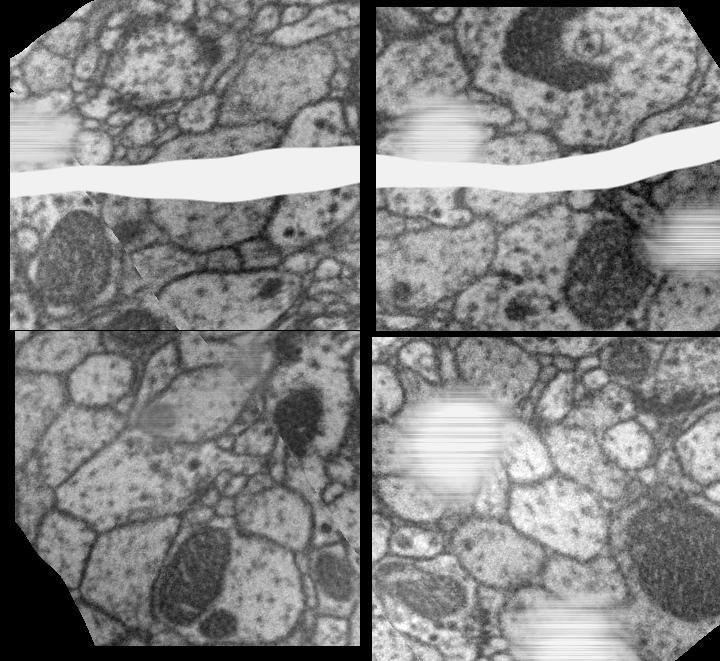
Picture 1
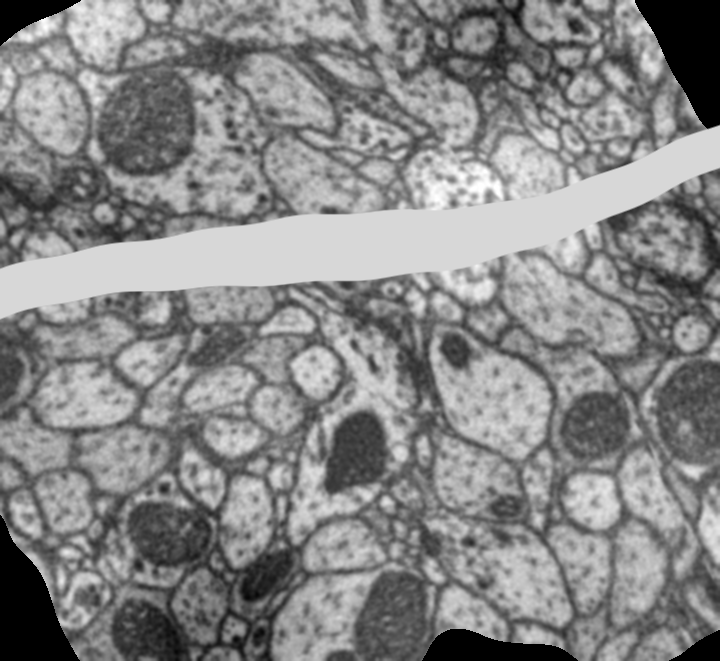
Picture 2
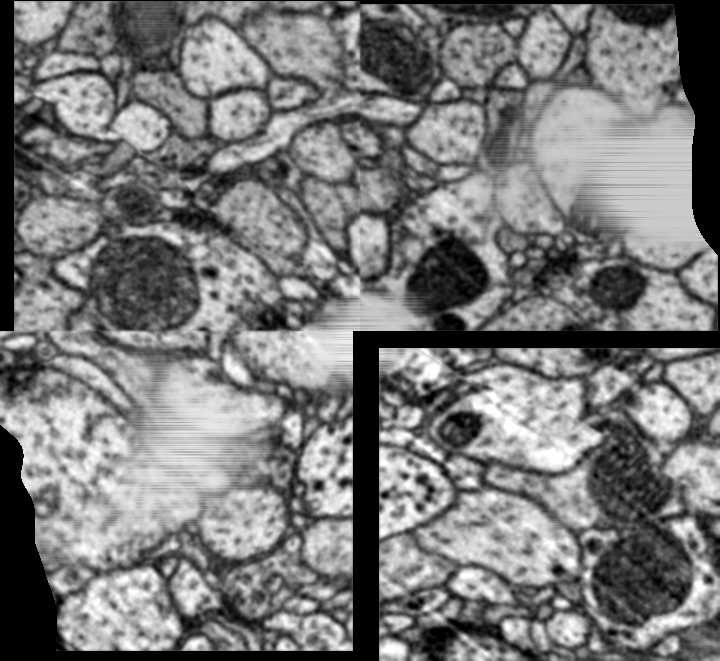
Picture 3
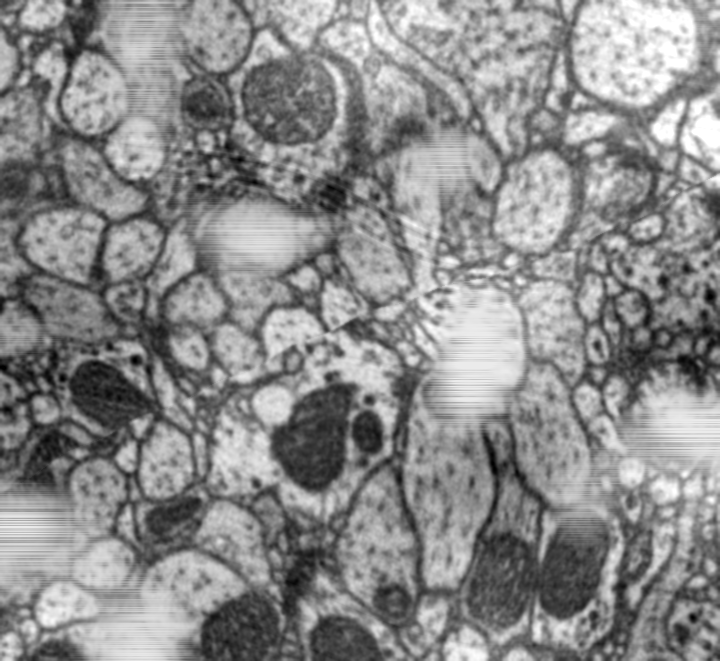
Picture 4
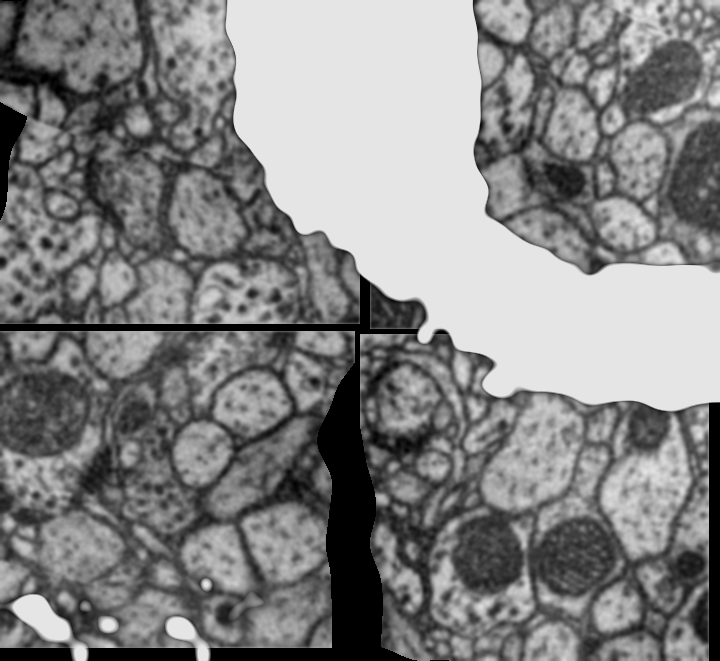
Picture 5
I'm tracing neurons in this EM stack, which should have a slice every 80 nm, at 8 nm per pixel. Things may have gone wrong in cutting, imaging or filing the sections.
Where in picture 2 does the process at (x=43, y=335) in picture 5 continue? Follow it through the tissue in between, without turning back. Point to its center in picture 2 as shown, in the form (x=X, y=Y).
(x=103, y=23)

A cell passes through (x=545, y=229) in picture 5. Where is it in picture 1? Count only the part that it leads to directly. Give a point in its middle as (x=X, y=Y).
(x=212, y=585)

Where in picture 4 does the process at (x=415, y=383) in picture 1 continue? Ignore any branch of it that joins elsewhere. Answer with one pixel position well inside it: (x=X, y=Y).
(x=250, y=293)

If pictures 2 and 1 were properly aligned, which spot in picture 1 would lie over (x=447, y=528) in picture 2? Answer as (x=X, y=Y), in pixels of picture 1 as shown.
(x=200, y=466)

